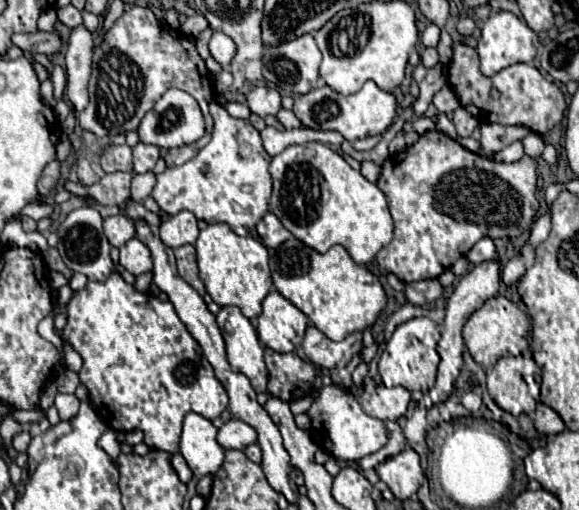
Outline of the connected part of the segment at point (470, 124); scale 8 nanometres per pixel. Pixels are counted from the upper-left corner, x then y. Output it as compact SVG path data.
M458 106L454 110L452 122L454 122L454 126L456 126L456 130L458 130L460 136L472 136L474 128L478 128L478 120L472 114L468 114L466 110L462 110L462 106Z

